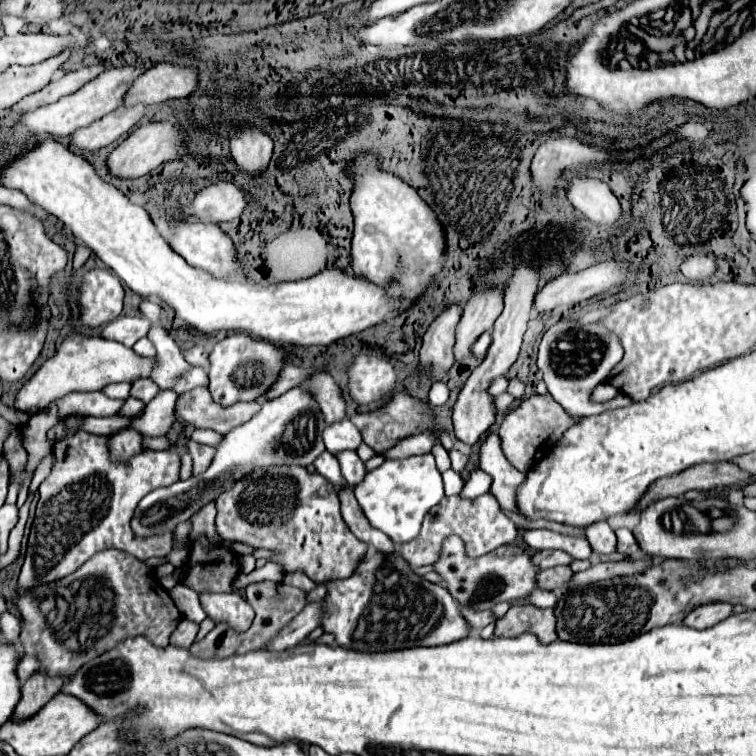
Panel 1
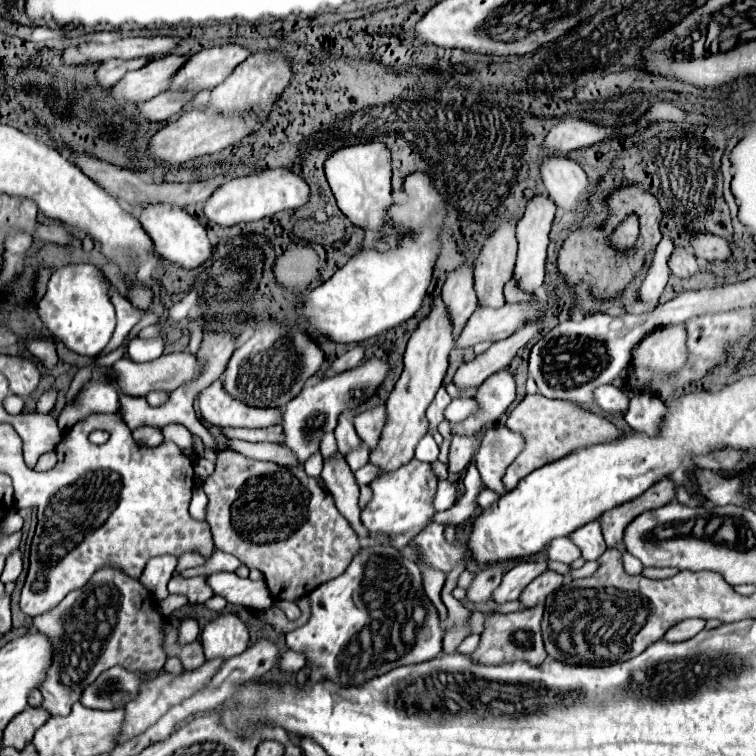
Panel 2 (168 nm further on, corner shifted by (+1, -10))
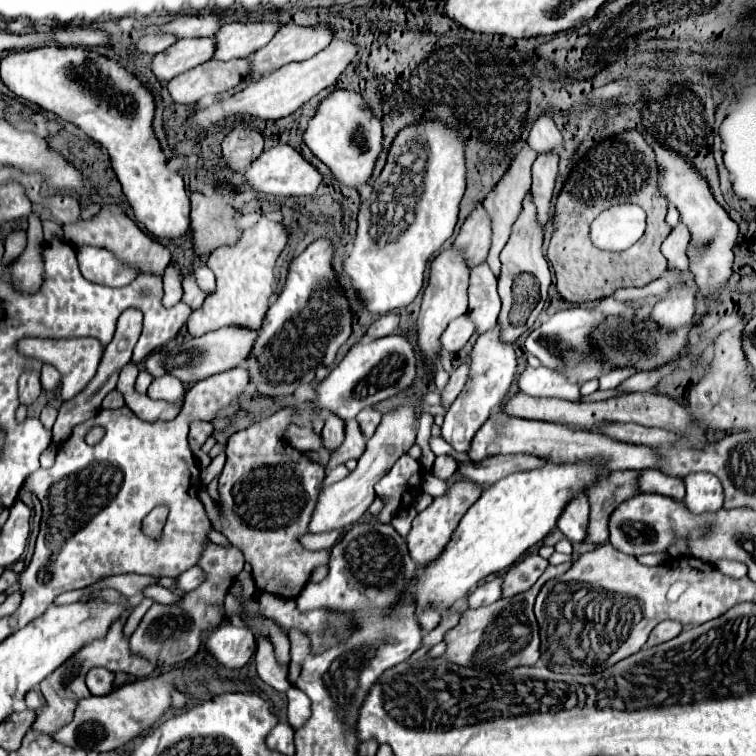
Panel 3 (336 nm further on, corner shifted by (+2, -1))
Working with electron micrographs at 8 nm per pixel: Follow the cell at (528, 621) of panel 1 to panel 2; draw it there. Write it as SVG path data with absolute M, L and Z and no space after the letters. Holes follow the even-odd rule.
M538 604L538 606L528 608L528 610L518 610L518 612L510 612L510 614L490 614L484 622L484 630L480 634L480 644L474 650L474 654L470 654L470 660L478 662L478 664L506 664L506 662L514 662L514 660L526 660L532 666L542 664L546 658L542 634L540 634L542 612L544 612L544 608ZM518 630L528 632L528 636L530 636L528 648L524 648L516 642L514 636Z

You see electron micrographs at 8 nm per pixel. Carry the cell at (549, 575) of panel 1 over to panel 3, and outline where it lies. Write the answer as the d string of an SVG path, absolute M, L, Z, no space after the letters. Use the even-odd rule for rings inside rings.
M527 555L523 561L515 563L503 577L503 597L529 591L529 587L543 575L547 567L549 561L539 555Z

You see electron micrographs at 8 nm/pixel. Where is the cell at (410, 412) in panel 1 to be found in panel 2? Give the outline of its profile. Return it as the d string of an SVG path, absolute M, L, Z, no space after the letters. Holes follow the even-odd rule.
M376 406L372 410L366 410L358 416L354 416L354 428L356 428L358 436L364 440L364 444L368 444L370 448L376 448L384 424L386 424L386 408L384 406Z

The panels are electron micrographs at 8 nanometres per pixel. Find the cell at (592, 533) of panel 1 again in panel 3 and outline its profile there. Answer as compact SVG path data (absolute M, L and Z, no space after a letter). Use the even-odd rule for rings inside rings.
M579 495L577 499L573 499L567 505L563 515L559 517L557 527L561 529L561 533L569 541L585 543L587 527L589 527L589 503L587 503L587 495Z

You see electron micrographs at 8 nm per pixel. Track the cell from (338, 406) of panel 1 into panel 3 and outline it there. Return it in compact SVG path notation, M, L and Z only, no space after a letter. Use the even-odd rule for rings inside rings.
M347 419L345 421L345 441L341 443L341 447L331 455L329 459L329 467L341 465L347 459L359 459L361 453L365 451L365 437L359 431L359 425L355 419Z

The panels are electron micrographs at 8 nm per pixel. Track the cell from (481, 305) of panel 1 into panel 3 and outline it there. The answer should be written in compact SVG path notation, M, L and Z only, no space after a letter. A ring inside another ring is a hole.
M525 145L523 151L513 159L513 163L511 163L509 171L503 175L503 179L497 183L497 187L483 201L483 207L485 207L485 211L491 217L491 249L489 249L489 255L487 255L487 265L491 267L495 277L499 277L499 271L501 271L499 253L505 247L505 243L507 243L507 239L511 235L511 227L513 227L513 223L519 217L519 211L523 207L523 199L529 193L529 187L531 187L531 165L533 165L535 159L537 159L535 151L529 145Z

